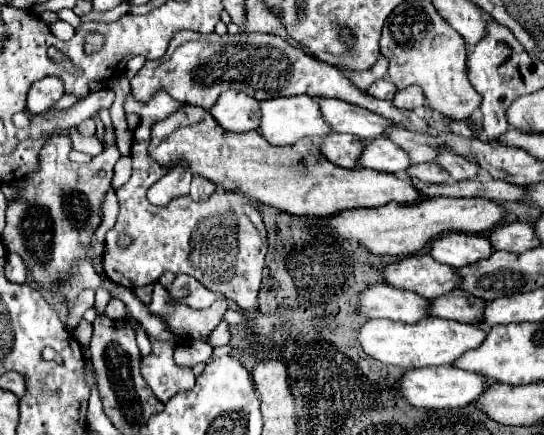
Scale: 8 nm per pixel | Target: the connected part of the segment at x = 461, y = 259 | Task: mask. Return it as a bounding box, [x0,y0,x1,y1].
[430,233,494,269]

